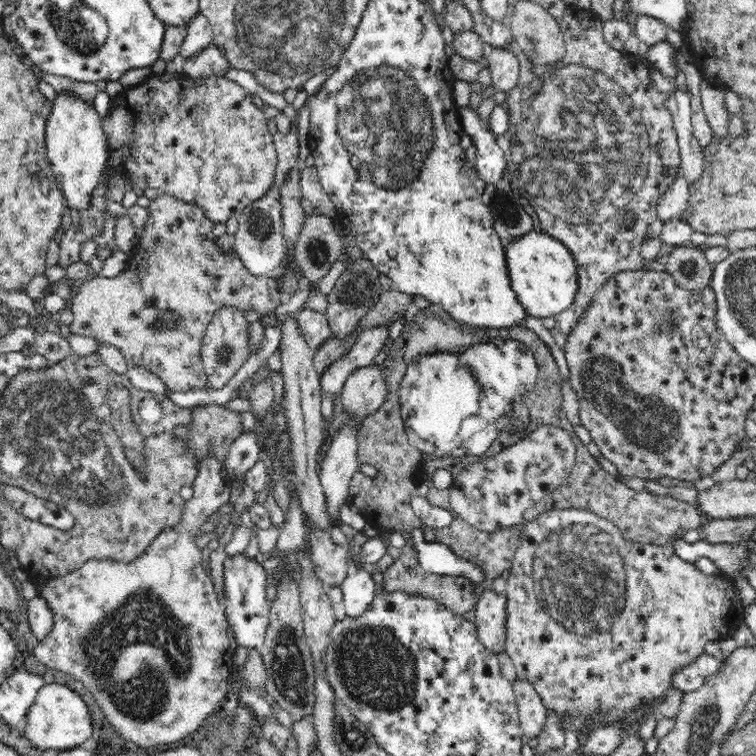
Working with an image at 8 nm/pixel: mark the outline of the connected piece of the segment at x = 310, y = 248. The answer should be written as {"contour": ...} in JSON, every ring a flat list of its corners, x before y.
{"contour":[[312,214,306,219,295,245,296,258,308,283,324,278,338,262,344,241,337,222,323,215]]}

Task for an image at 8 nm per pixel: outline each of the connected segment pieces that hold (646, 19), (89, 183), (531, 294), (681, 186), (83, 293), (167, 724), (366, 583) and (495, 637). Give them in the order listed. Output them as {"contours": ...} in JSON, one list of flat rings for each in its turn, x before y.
{"contours":[[[648,15,629,16,634,26,633,33,638,37,639,42,645,42,648,46,657,42,668,41,675,47,683,46,682,31,676,31,657,18]],[[63,90,58,91,58,96,52,100,50,116,47,120,47,159,56,184,62,196,64,196,65,207,69,210,74,208,79,212,91,209,92,195,96,186,100,184,102,172,107,160,107,140,101,125,99,114,94,109,94,104,87,104,75,94,68,94]],[[532,231,505,248,512,289,531,316,556,317,575,302,579,289,579,271,571,250,548,234]],[[681,170,672,184,668,186,668,190,660,196,656,206,657,218,662,222,679,219,688,206,689,192,689,184,684,179]],[[159,194,156,200,151,200,148,206,148,221,144,226,144,230,140,232,140,241,136,247,128,253,127,265,124,270,120,270,120,274,116,278,102,278,97,276,93,280,84,280,79,286,77,294,72,296,68,304,73,312,74,320,70,326,70,331,73,334,80,334,95,339,100,346,112,346,115,349,120,349,128,368,144,367,150,372,158,375,166,383,166,387,170,391,185,391,190,389,208,389,207,374,205,373,203,362,201,361,201,348,207,327,215,316,217,310,224,306,233,306,242,312,246,310,256,310,260,317,268,312,273,312,276,307,284,301,280,290,278,290,278,282,275,276,255,276,244,267,240,256,232,249,232,252,222,253,220,247,217,246,217,238,212,233,213,222,210,221,205,213,199,209,196,204,187,204,184,200,179,200,175,196,168,194]],[[208,446,206,454,200,458,199,472,192,484,193,496,185,501,183,514,175,527,164,529,146,550,129,563,119,559,92,559,84,562,78,570,64,576,50,579,46,584,40,581,34,582,36,594,44,597,48,602,48,607,54,613,54,628,48,632,48,636,40,641,38,646,33,649,34,657,42,664,53,669,54,672,63,672,74,676,75,682,82,683,84,688,96,699,96,704,102,710,102,715,114,726,114,730,120,734,124,740,128,740,128,745,133,744,135,749,144,751,149,747,158,744,172,744,191,735,195,730,205,726,206,719,216,710,218,702,224,700,233,682,233,675,237,672,231,648,230,637,228,634,227,615,224,614,222,606,216,594,216,589,207,569,207,565,202,562,202,551,196,545,198,536,202,536,201,526,206,522,208,516,216,512,226,502,229,502,230,487,233,479,227,474,224,463,216,458,214,450]],[[354,564,348,565,346,578,341,584,343,604,347,616,361,615,370,604,378,584,372,579,372,572]],[[493,589,485,590,475,606,475,625,480,642,492,652,498,654,505,650,507,610,506,596,497,594]]]}

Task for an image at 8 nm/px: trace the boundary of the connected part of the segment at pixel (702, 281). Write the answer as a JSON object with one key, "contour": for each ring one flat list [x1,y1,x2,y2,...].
{"contour":[[680,245,674,247,673,250,669,254,665,272,674,278,678,286,688,290,702,290,711,286,714,266,706,260,704,251,698,250,696,246,692,245]]}

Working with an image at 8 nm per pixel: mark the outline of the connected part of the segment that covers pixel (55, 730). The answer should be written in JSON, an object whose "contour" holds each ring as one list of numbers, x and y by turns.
{"contour":[[53,683,46,684,38,690,21,729,26,741,37,749,60,752,87,746,86,740,92,738,92,722,84,700,72,689,72,686]]}

